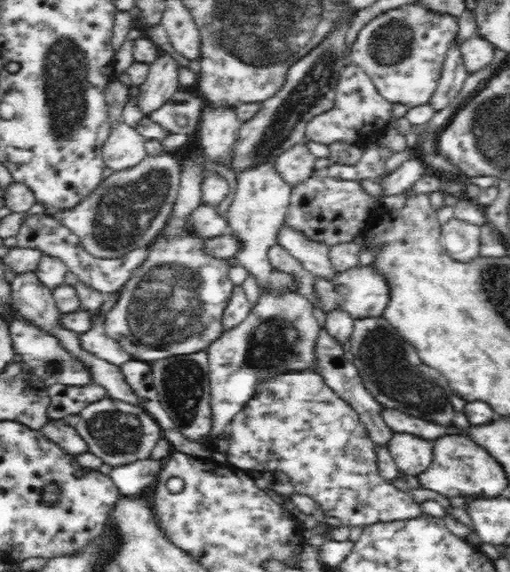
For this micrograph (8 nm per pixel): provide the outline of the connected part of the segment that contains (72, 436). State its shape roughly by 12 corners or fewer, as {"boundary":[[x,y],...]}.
{"boundary":[[63,419],[38,430],[67,454],[87,452],[83,438]]}

